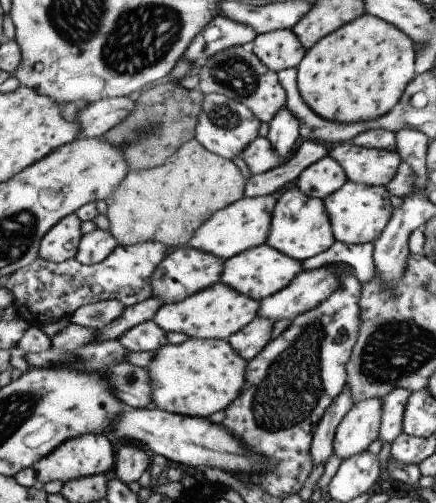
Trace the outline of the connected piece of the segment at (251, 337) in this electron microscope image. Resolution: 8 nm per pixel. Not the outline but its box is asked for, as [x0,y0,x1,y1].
[230,316,274,361]

